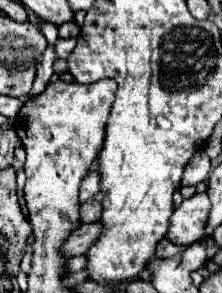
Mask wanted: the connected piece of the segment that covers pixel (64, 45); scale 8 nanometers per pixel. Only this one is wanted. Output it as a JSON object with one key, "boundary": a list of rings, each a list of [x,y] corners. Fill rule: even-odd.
{"boundary":[[[58,39],[56,45],[54,45],[54,51],[56,51],[56,57],[62,57],[66,59],[76,47],[76,39]]]}

